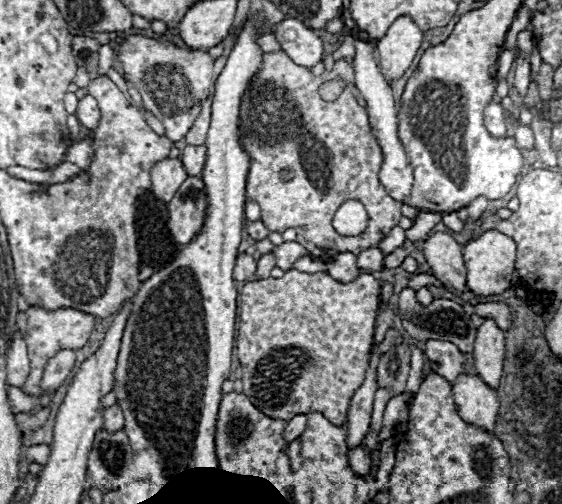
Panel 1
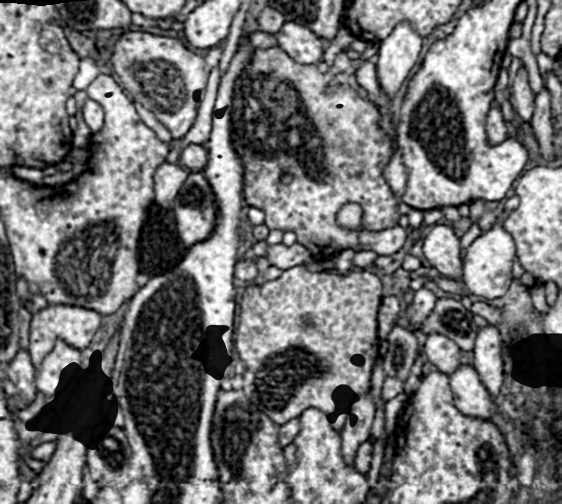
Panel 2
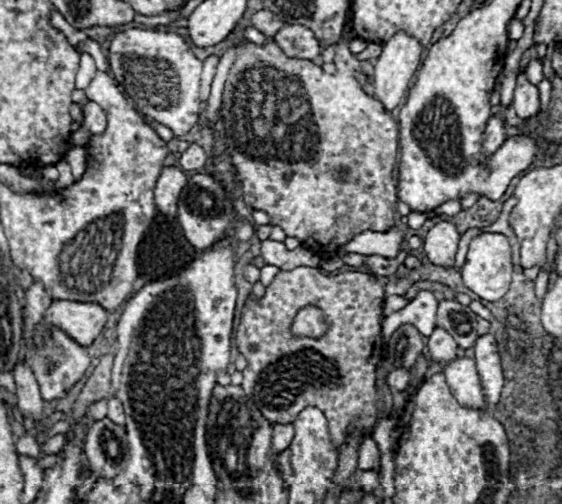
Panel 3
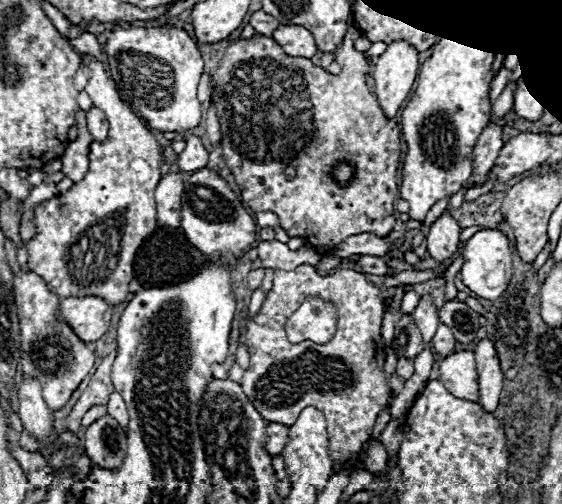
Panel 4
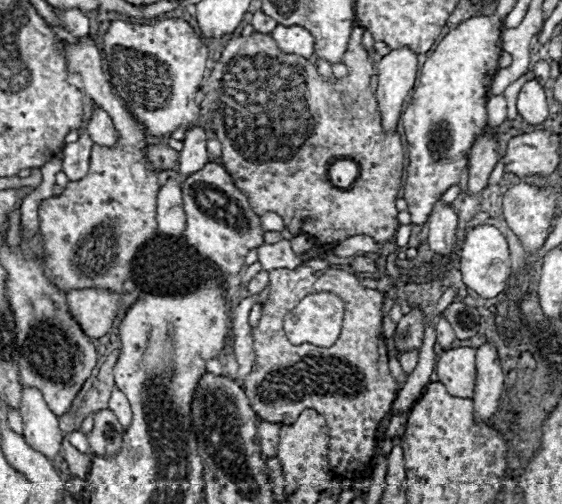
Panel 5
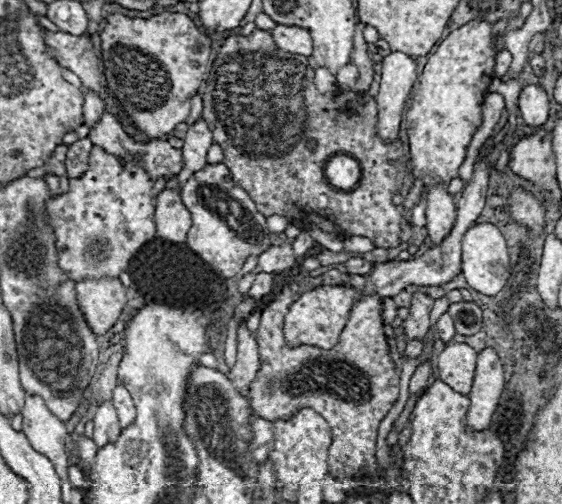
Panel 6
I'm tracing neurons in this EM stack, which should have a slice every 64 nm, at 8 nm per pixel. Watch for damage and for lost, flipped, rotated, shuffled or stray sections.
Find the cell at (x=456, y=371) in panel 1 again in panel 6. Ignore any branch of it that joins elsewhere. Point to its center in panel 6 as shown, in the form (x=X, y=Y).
(x=445, y=325)

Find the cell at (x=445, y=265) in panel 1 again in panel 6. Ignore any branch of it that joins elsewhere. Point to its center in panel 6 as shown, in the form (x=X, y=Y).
(x=441, y=219)

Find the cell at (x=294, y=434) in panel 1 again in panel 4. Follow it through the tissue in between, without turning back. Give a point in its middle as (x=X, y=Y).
(x=278, y=434)

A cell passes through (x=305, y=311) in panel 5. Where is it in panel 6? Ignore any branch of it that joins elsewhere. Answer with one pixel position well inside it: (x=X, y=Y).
(x=319, y=317)

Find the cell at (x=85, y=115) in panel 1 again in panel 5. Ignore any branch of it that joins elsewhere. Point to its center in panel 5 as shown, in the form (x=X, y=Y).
(x=101, y=128)

